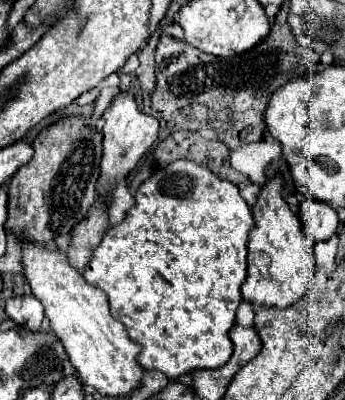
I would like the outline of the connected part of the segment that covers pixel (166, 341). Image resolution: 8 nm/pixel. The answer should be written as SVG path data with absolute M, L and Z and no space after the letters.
M173 161L171 165L155 171L149 179L145 179L141 183L141 187L137 189L137 195L135 195L135 205L131 207L131 211L127 213L127 217L123 219L123 223L119 223L117 227L109 229L105 235L103 235L103 241L99 243L99 247L93 251L93 257L91 261L87 263L85 267L85 279L99 287L101 291L107 293L109 297L109 307L111 307L111 315L115 319L119 319L129 337L141 345L141 353L137 355L137 363L145 369L157 369L161 373L165 373L169 379L177 379L185 373L191 373L195 369L217 369L221 365L225 365L225 361L229 361L231 353L233 353L233 343L229 339L229 329L233 327L235 323L235 311L241 303L241 285L247 277L247 261L245 261L245 245L247 245L247 237L249 237L249 231L253 229L255 221L253 221L253 215L249 211L249 205L247 201L239 195L239 189L237 185L233 185L231 181L225 181L221 177L217 177L213 171L197 165L195 161Z

